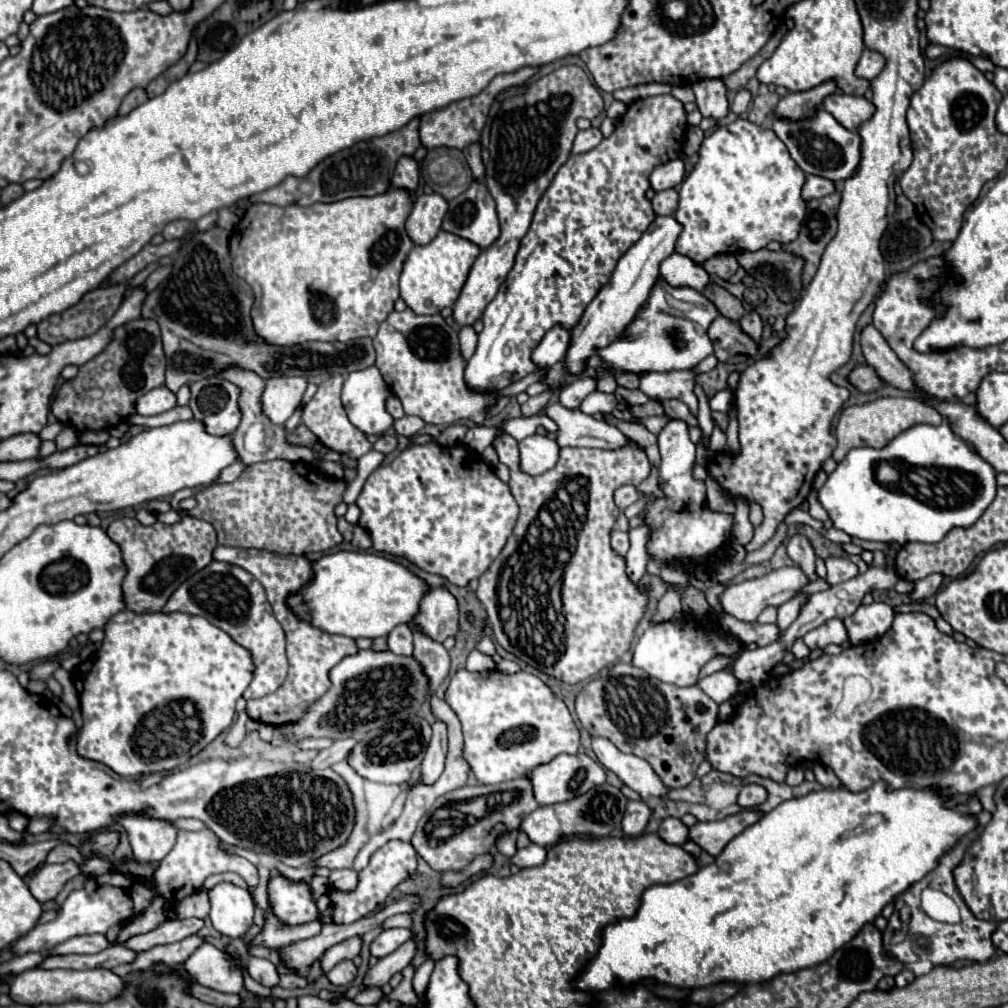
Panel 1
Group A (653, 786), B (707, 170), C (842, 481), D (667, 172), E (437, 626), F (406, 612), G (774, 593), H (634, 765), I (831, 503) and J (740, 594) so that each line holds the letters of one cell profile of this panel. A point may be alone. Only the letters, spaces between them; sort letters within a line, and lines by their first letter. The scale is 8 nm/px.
A H
B
C I
D
E
F
G J

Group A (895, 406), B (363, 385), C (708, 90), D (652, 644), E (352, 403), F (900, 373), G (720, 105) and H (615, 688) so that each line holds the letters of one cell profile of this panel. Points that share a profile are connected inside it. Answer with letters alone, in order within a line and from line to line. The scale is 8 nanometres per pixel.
A
B E
C G
D
F
H

